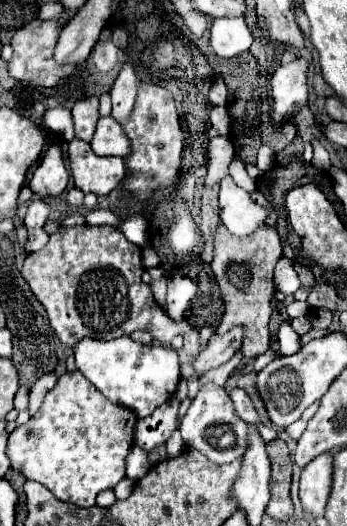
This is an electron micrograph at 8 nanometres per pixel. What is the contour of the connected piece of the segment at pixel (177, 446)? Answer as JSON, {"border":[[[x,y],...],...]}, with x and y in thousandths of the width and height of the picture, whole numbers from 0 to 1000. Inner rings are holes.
{"border":[[[507,817],[507,825],[496,825],[496,829],[484,833],[484,840],[478,840],[478,859],[484,859],[490,871],[501,871],[501,867],[513,867],[524,856],[530,856],[530,837],[524,837],[519,821]]]}

